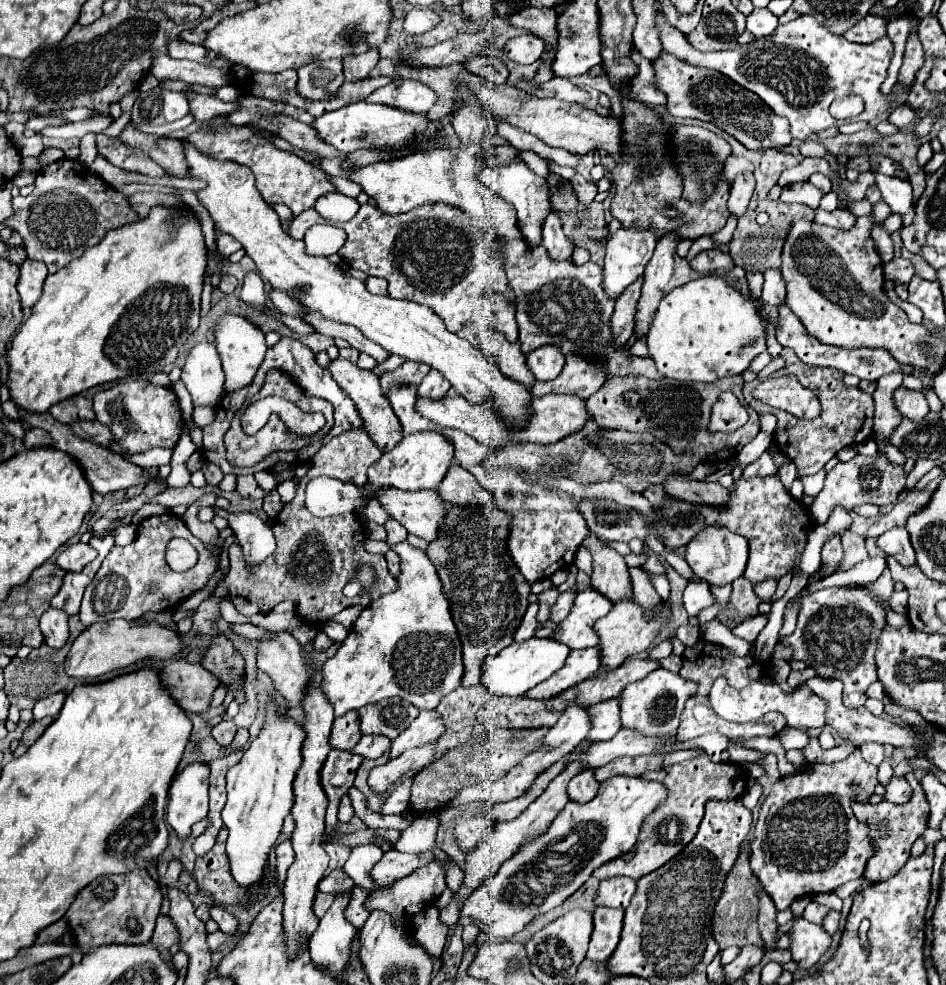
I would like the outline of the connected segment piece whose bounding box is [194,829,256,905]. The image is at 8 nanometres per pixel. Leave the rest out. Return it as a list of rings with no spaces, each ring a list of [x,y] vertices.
[[[222,829],[216,837],[216,845],[202,857],[196,857],[194,877],[200,889],[208,891],[214,897],[216,905],[244,905],[256,899],[254,893],[244,893],[244,889],[236,889],[236,881],[228,873],[228,857],[224,853],[224,841],[228,837],[228,829]]]

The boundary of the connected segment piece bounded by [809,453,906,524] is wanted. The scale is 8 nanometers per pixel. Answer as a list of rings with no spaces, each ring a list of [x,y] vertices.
[[[878,453],[874,457],[864,457],[864,455],[856,455],[852,461],[848,463],[838,463],[832,471],[828,471],[826,477],[826,485],[820,491],[820,495],[814,499],[810,506],[810,517],[817,524],[825,523],[832,509],[836,505],[846,507],[848,511],[852,511],[852,507],[862,505],[862,503],[872,503],[872,505],[890,505],[898,499],[898,493],[902,491],[906,483],[906,475],[902,467],[894,467],[888,463],[886,455]]]

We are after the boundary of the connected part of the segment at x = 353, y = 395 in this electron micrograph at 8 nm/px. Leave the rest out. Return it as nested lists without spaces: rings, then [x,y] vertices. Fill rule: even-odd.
[[[334,359],[328,363],[326,367],[330,371],[330,375],[334,377],[334,381],[342,387],[342,391],[356,403],[356,407],[360,409],[360,417],[364,417],[364,425],[368,425],[368,435],[372,437],[372,441],[376,441],[376,445],[380,445],[380,449],[386,453],[388,449],[396,447],[402,439],[402,429],[400,423],[396,421],[396,415],[392,413],[390,401],[380,393],[380,385],[376,385],[376,377],[372,371],[360,369],[358,365],[352,365],[346,359]]]

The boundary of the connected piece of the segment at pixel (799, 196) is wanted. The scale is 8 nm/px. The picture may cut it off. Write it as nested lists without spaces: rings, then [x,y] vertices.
[[[794,183],[794,185],[782,187],[782,195],[779,199],[790,201],[790,203],[804,203],[812,209],[818,209],[818,203],[822,197],[824,197],[824,193],[820,189],[816,189],[812,183]]]

